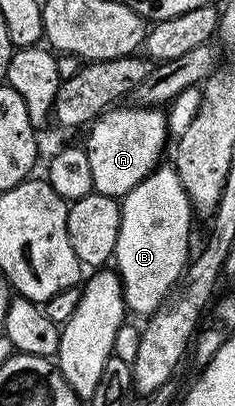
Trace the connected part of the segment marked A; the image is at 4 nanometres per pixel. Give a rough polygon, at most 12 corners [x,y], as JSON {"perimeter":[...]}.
{"perimeter":[[160,108],[108,109],[85,150],[100,195],[128,195],[160,166]]}

